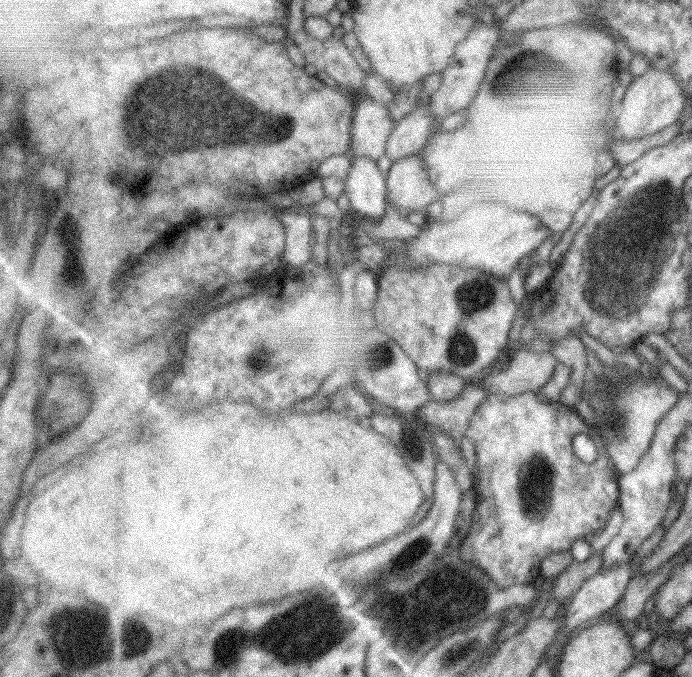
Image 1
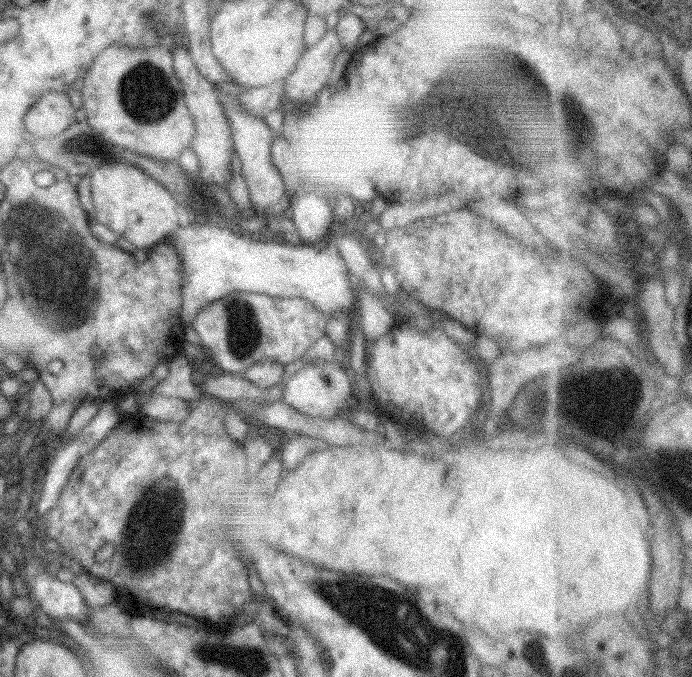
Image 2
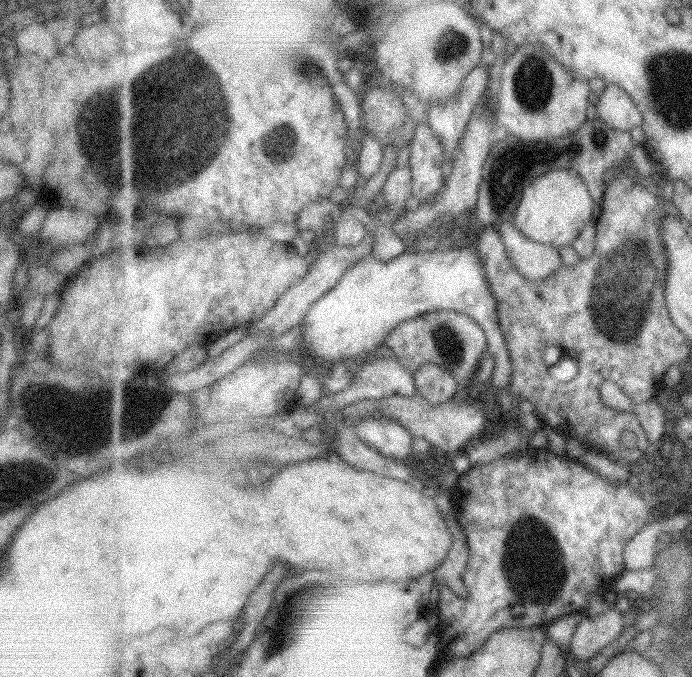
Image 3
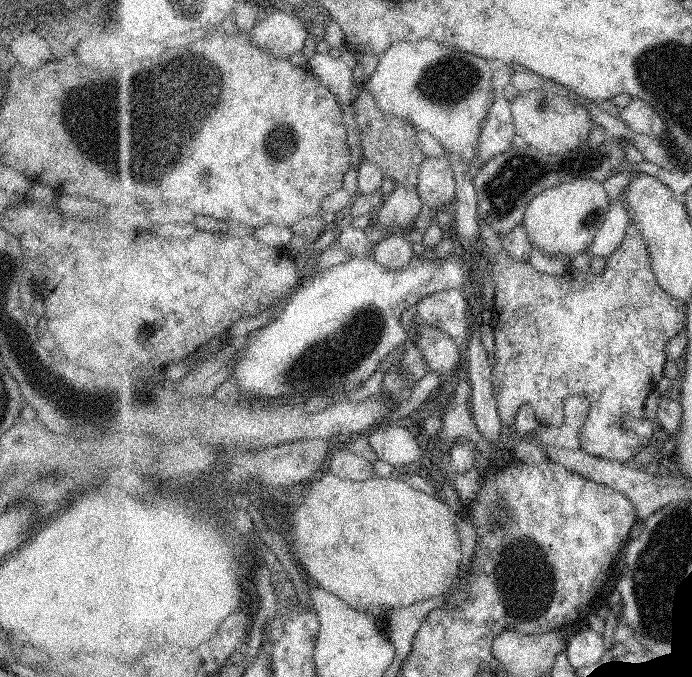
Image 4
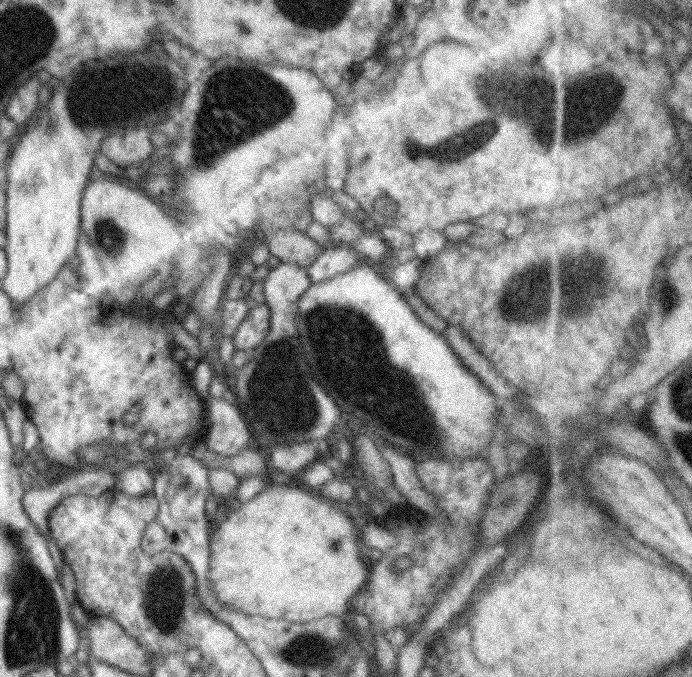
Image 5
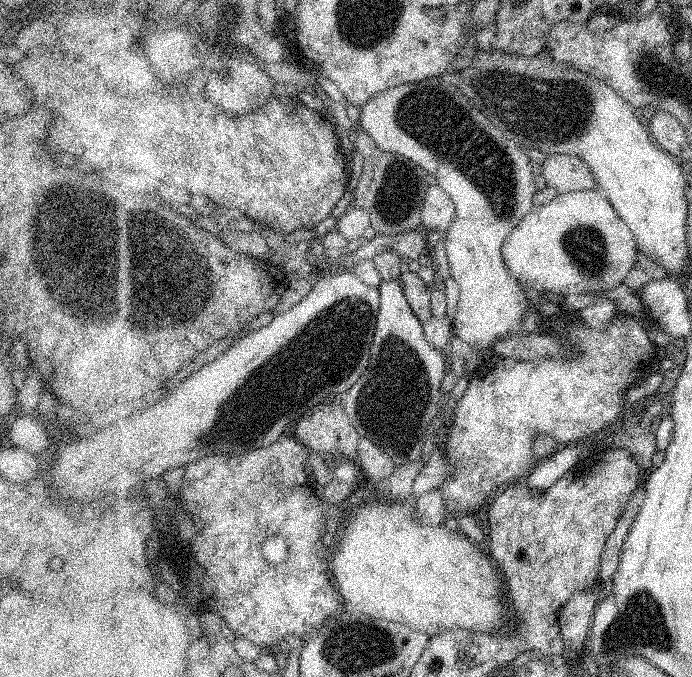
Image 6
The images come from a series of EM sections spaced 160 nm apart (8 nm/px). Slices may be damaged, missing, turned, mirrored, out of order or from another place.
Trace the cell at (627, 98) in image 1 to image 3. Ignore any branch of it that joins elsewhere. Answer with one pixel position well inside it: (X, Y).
(617, 108)

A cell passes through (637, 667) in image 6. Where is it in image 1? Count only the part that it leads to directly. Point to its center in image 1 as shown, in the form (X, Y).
(591, 663)

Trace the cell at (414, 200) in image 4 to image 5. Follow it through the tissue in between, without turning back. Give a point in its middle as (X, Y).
(288, 246)

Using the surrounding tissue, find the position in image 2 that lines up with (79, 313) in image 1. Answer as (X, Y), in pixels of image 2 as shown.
(587, 306)

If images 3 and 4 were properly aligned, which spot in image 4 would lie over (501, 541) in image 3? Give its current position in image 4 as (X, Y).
(498, 539)

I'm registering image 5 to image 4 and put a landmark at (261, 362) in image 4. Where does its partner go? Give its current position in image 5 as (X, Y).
(422, 381)

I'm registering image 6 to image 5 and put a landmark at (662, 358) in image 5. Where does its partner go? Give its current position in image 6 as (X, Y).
(0, 364)

